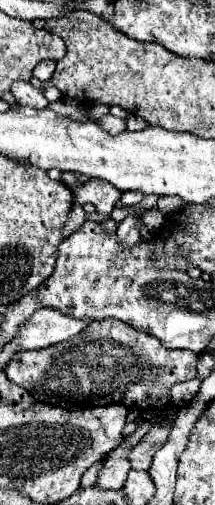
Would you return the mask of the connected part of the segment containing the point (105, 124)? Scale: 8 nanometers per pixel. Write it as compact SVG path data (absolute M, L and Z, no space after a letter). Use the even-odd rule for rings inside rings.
M106 114L106 116L98 118L98 120L96 120L96 124L98 124L98 126L102 126L108 134L120 134L120 132L124 132L124 130L126 130L124 120L120 120L120 118L112 116L112 114Z

